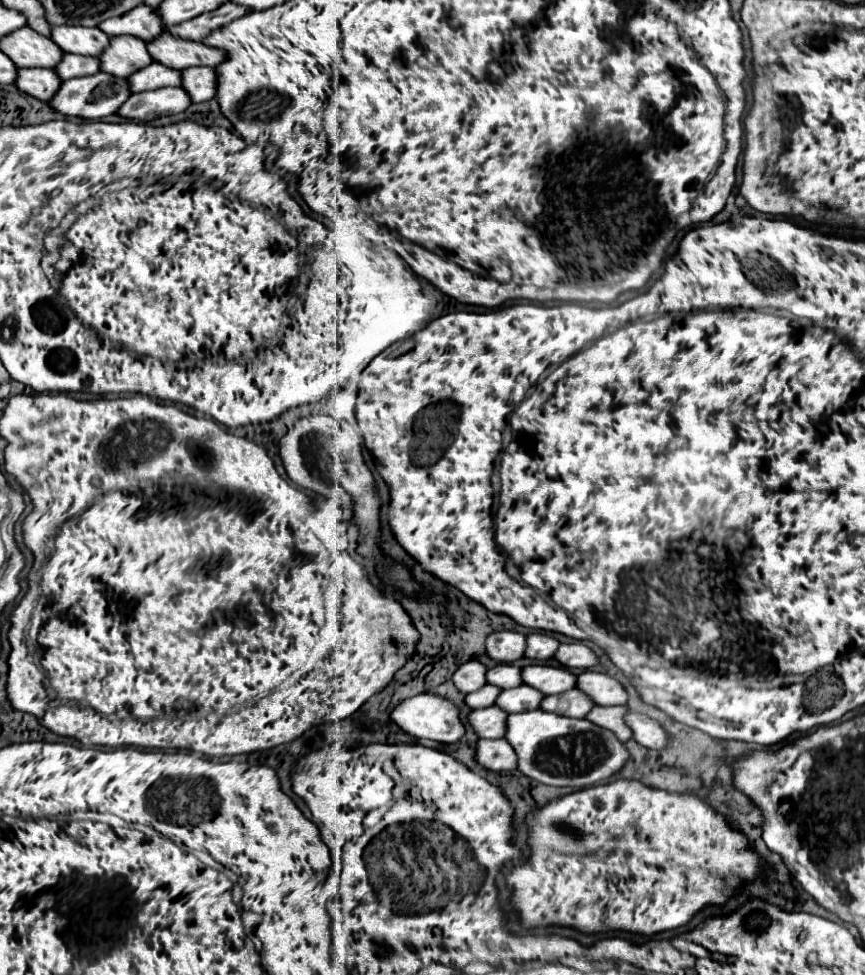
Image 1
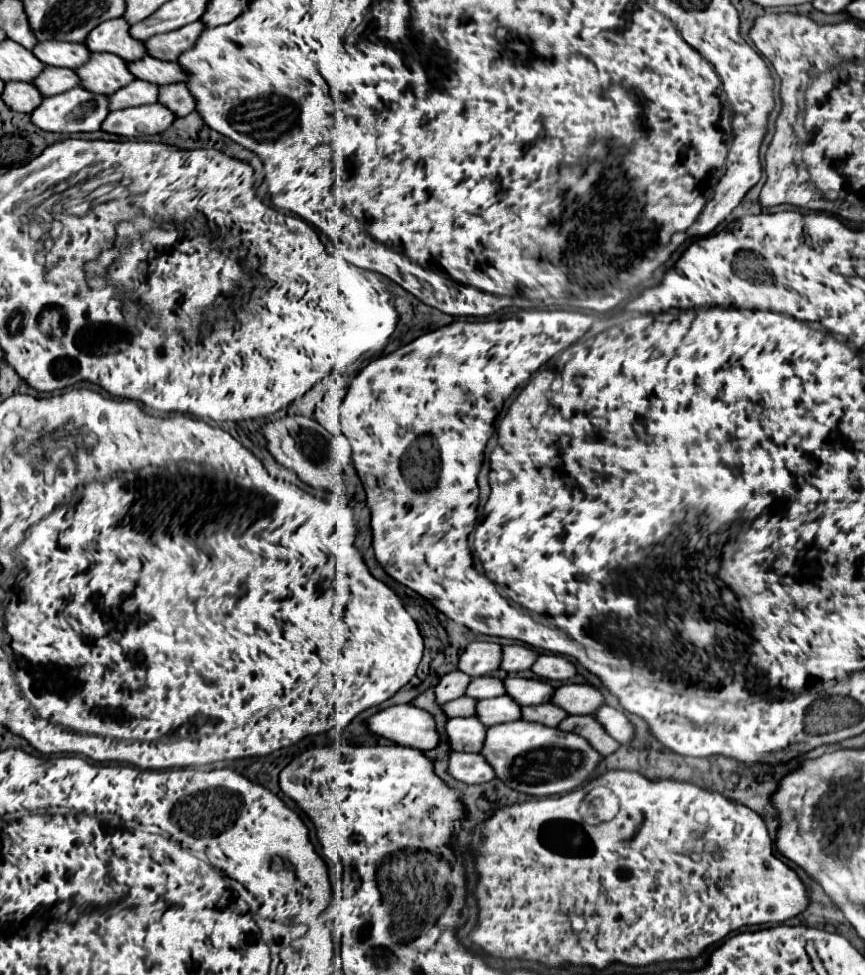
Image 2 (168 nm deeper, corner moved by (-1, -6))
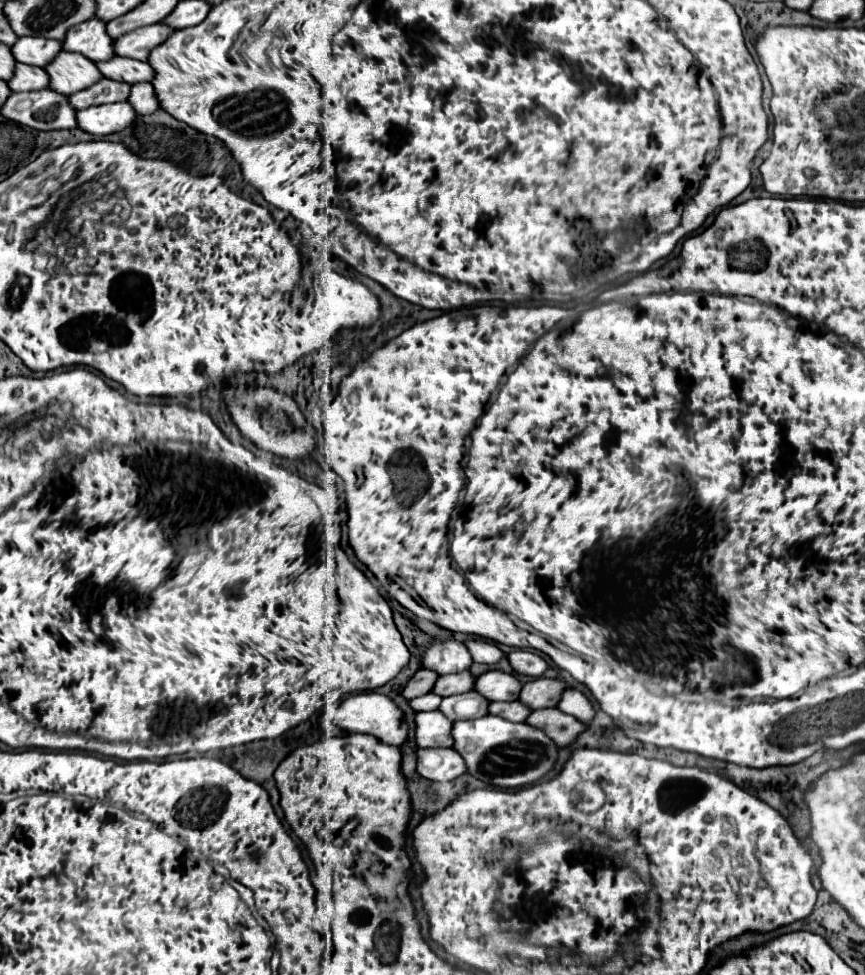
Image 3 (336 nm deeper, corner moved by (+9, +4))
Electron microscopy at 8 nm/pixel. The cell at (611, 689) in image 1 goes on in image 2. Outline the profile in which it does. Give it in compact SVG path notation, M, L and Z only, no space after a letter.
M564 684L556 688L550 702L568 714L594 714L602 706L602 694L588 684Z

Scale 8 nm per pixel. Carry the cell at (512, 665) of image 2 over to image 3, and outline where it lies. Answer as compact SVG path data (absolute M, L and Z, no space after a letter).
M476 638L476 640L468 640L466 642L474 662L482 662L482 664L496 664L500 658L504 658L506 654L494 644L494 642L488 642L488 640L482 640L482 638Z

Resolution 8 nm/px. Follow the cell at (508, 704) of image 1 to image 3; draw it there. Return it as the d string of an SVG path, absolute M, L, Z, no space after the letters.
M470 690L464 694L454 694L442 700L440 710L454 722L454 720L470 720L482 718L488 714L490 700L486 700L480 692Z

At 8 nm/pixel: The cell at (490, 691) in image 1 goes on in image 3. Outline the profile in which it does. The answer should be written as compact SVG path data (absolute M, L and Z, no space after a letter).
M430 692L430 694L424 694L424 696L420 696L420 698L414 698L414 700L410 702L410 706L412 706L416 712L424 712L424 710L438 710L440 702L442 702L442 698L440 698L438 694Z

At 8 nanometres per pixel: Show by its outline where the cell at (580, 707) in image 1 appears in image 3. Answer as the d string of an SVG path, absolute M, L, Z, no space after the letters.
M514 700L514 702L492 702L490 704L490 714L498 714L506 720L512 720L512 722L526 722L526 718L530 716L530 706L522 704L520 700Z

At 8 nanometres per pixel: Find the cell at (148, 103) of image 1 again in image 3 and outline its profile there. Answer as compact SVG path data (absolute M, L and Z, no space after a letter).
M114 102L90 106L78 112L78 126L94 136L108 136L124 130L136 120L136 110L130 102Z

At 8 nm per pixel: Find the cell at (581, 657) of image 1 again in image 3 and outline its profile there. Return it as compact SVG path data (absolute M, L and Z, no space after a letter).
M512 650L508 654L508 660L518 674L526 674L526 676L534 676L534 678L542 676L548 668L548 662L540 654L530 652L530 650Z

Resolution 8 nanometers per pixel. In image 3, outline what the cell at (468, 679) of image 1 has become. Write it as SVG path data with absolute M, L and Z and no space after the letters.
M422 668L422 670L418 670L418 672L414 674L414 678L410 678L410 682L406 684L404 696L406 696L408 700L418 698L418 696L424 696L424 694L428 694L428 692L434 688L436 680L438 680L438 674L436 674L434 670Z

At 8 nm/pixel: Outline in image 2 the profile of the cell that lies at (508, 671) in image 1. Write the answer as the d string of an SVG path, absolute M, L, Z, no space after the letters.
M480 676L480 678L470 680L464 696L470 696L474 700L484 700L484 698L496 698L502 694L504 694L504 684L500 678Z

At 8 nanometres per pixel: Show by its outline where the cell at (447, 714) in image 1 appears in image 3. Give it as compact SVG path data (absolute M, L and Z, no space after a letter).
M366 692L352 696L352 702L342 702L338 708L334 722L346 730L346 732L360 732L360 734L374 734L376 738L382 738L388 744L400 746L408 738L408 724L404 720L402 710L384 694L378 692Z

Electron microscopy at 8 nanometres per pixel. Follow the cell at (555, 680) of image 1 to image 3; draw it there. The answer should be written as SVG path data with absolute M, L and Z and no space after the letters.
M488 670L478 676L474 690L486 694L486 698L490 698L490 702L518 700L520 690L522 690L522 682L518 678L514 678L512 674L506 674L500 670Z

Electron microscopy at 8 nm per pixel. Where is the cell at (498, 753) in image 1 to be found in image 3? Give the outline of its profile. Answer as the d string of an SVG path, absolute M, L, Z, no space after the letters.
M420 748L418 772L428 780L454 780L466 774L466 762L454 748Z

